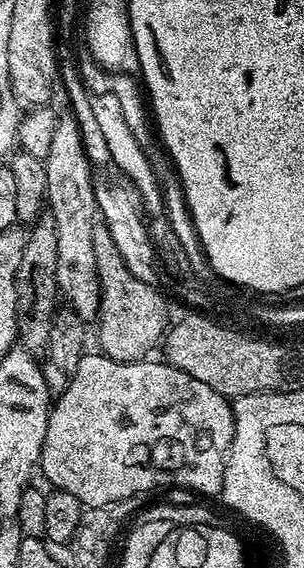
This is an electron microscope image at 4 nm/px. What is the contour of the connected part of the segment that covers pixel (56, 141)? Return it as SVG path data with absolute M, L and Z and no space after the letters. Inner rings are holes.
M59 114L57 129L53 132L53 144L45 159L45 176L49 176L47 201L49 212L55 217L57 228L57 284L66 305L84 320L91 320L99 313L101 284L97 276L97 256L93 256L93 228L100 217L95 199L96 183L91 182L93 163L83 146L81 128L75 115Z

